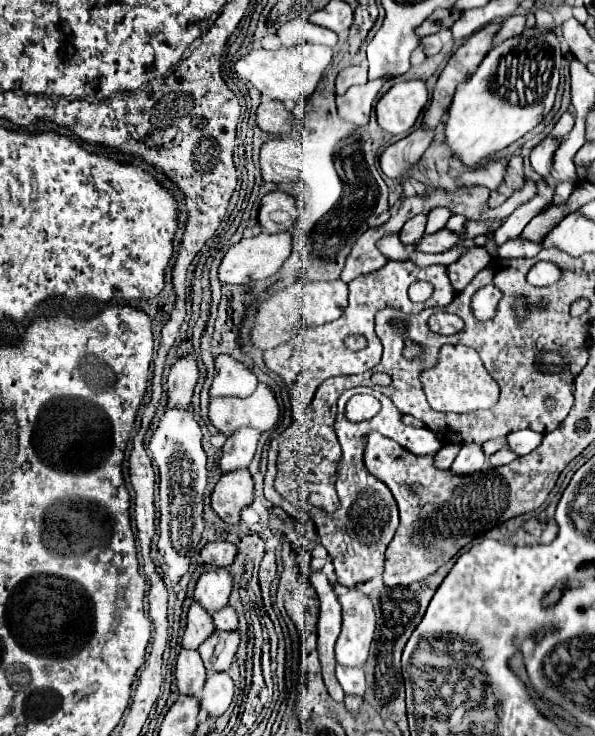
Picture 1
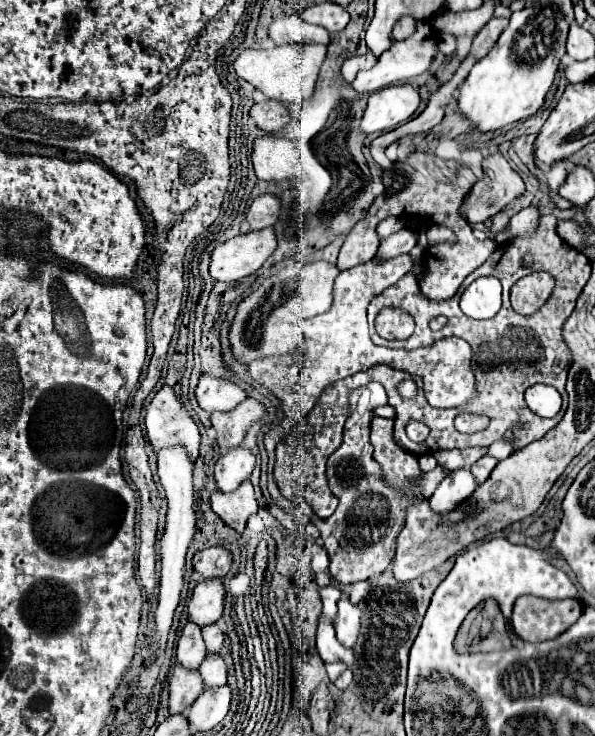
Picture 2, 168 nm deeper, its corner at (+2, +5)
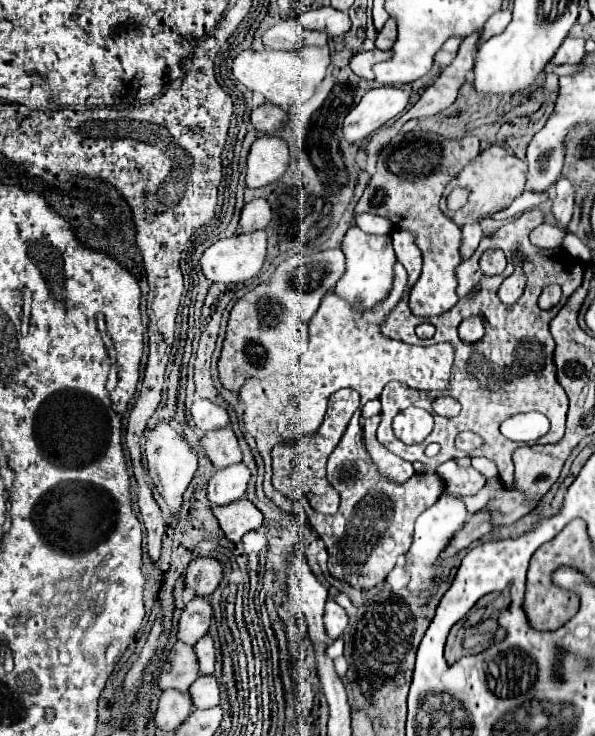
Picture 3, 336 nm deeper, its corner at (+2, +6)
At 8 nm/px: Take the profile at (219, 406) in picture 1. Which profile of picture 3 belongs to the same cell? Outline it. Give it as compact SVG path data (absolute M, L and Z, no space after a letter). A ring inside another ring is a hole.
M225 426L225 430L213 434L205 434L201 438L201 450L205 452L207 460L213 464L215 470L241 462L241 450L231 426Z

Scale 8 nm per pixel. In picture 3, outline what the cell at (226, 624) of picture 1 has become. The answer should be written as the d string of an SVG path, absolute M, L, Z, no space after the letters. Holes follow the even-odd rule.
M203 636L201 642L197 642L195 654L197 654L197 662L199 662L199 674L213 674L215 668L215 648L213 648L213 640L211 636Z

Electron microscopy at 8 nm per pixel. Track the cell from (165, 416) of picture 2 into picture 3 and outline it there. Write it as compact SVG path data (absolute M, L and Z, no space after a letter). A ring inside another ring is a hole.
M161 422L147 438L147 470L149 476L153 480L153 486L159 490L159 494L163 496L173 522L179 520L179 510L181 510L181 502L183 502L183 492L187 490L195 470L197 470L197 454L193 452L193 448L187 444L187 440L183 436L179 436L177 428Z

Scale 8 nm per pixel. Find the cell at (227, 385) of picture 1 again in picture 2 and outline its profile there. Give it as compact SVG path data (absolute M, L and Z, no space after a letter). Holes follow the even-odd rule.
M203 373L195 389L195 395L201 409L207 413L213 413L213 411L233 409L237 403L245 401L247 391L229 379L219 379Z

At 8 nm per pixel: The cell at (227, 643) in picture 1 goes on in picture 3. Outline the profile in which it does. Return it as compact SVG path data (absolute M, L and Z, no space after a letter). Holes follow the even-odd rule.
M199 676L189 688L189 696L195 708L213 708L219 704L219 684L215 676Z

